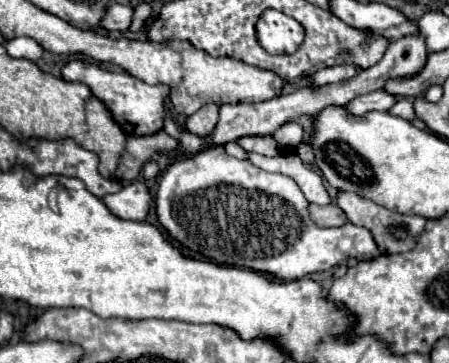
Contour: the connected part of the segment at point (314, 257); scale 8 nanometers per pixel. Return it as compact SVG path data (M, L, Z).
M222 145L200 151L192 159L180 159L168 167L168 171L160 177L156 213L158 221L168 229L168 233L192 251L198 251L222 265L272 273L284 281L302 279L316 271L328 271L348 257L366 261L380 255L380 249L376 247L376 241L368 229L354 223L344 223L342 227L330 229L318 227L308 217L308 201L300 193L300 187L294 179L262 171L250 161L240 161L228 155Z

